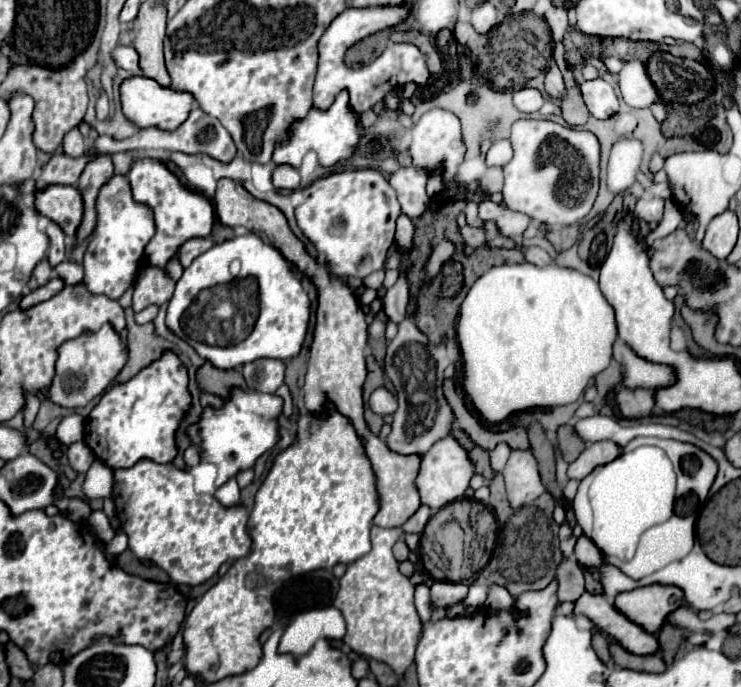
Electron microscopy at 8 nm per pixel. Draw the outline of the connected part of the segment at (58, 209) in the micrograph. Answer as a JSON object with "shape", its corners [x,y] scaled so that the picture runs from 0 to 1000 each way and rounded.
{"shape":[[[66,271],[58,279],[47,279],[47,297],[53,311],[77,323],[90,344],[101,346],[112,320],[112,288],[104,274]]]}

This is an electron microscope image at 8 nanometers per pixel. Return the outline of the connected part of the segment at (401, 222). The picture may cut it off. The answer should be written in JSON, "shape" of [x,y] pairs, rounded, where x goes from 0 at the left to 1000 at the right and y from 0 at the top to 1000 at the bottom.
{"shape":[[[541,311],[538,320],[536,320],[536,341],[533,341],[536,361],[538,361],[541,370],[549,370],[555,364],[555,358],[557,358],[557,338],[560,338],[557,320],[552,314]]]}

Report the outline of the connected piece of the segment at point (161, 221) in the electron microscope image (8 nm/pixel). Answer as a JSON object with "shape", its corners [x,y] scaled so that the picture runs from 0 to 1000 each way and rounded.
{"shape":[[[185,230],[171,253],[179,291],[188,297],[196,297],[206,306],[209,332],[212,341],[204,346],[204,352],[196,361],[196,376],[201,387],[212,387],[217,393],[225,390],[228,378],[239,373],[242,361],[258,349],[258,346],[277,346],[285,341],[287,332],[287,300],[285,294],[269,282],[255,277],[242,265],[242,259],[217,236],[209,230]]]}

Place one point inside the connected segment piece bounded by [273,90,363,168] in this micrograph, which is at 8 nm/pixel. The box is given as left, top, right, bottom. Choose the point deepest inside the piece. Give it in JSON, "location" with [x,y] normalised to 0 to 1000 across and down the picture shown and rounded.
{"location":[449,195]}

